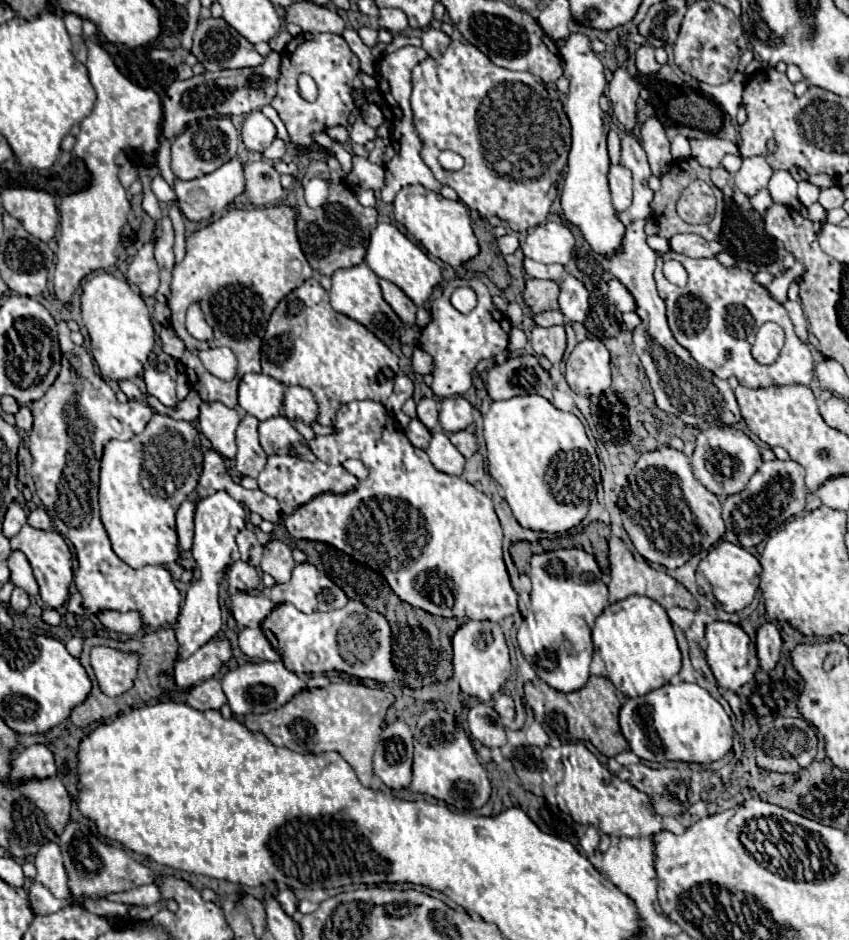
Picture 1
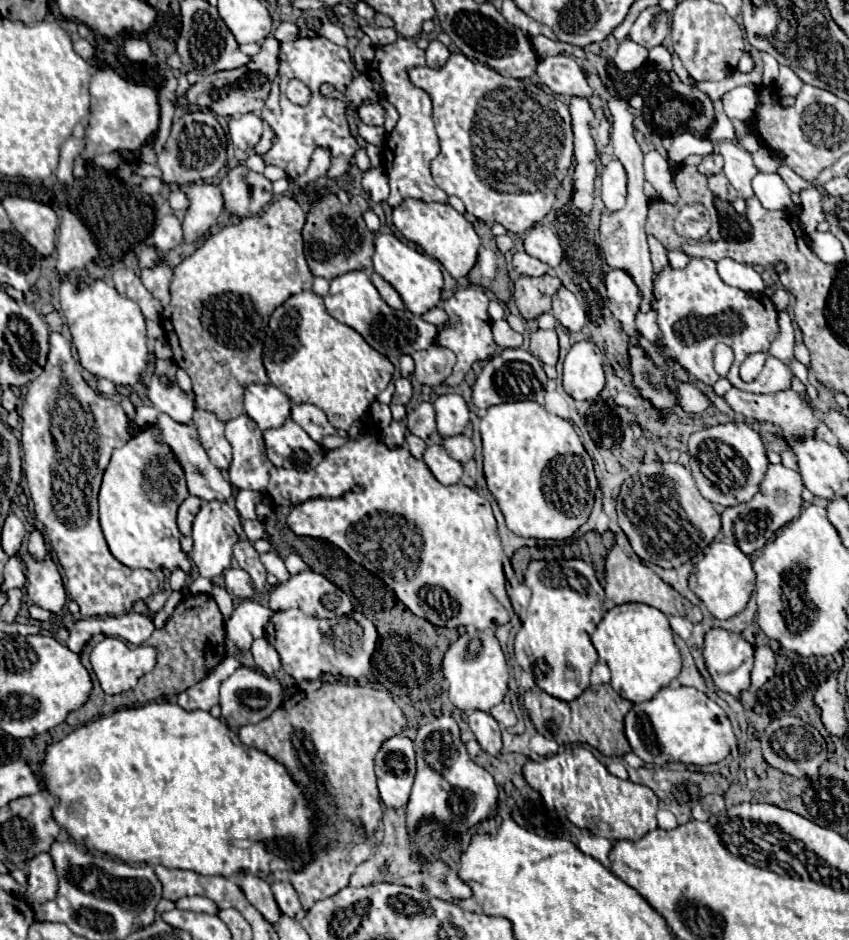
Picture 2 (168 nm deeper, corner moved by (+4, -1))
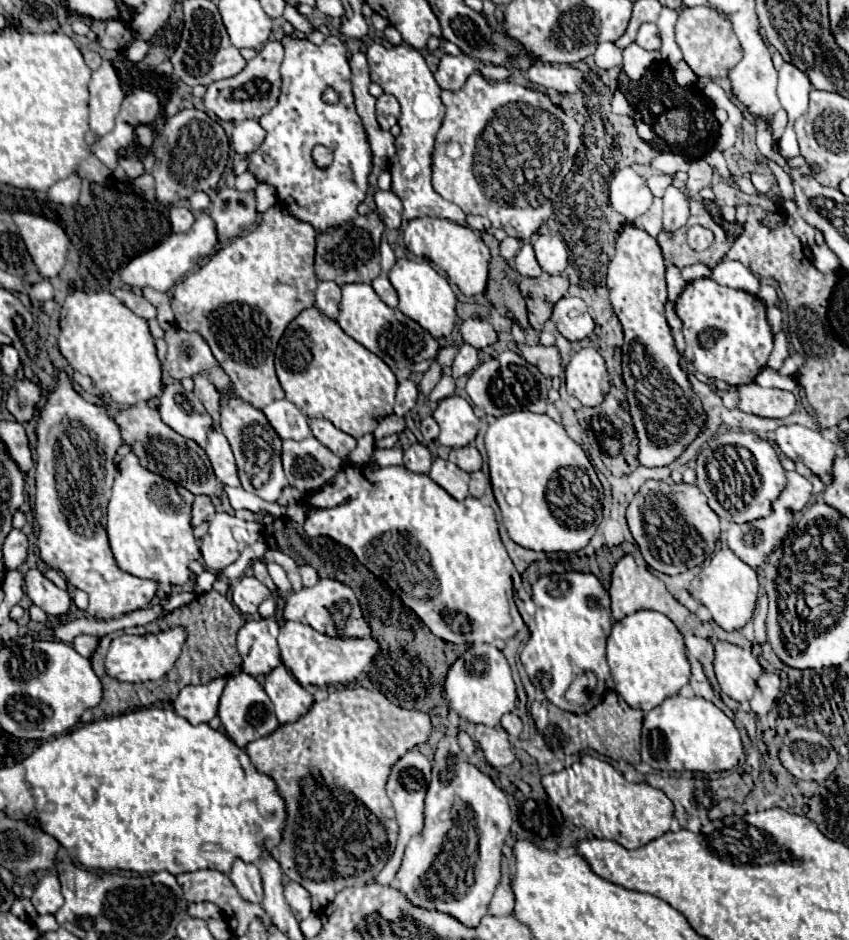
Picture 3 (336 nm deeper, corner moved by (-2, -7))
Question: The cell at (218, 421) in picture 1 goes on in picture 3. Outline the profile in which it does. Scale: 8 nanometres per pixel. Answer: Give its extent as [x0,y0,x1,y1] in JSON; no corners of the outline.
[206,429,240,487]

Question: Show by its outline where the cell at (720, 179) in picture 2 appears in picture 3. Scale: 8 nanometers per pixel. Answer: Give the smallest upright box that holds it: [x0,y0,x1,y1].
[712,181,752,207]

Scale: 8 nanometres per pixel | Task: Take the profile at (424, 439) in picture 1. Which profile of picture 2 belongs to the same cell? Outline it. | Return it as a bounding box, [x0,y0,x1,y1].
[406,433,426,459]

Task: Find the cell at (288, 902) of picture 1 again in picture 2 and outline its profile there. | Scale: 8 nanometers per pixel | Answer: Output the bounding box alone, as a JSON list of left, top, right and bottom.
[272,881,300,917]

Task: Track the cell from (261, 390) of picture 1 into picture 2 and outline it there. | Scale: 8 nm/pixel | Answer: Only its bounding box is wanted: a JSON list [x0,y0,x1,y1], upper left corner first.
[244,385,290,429]

